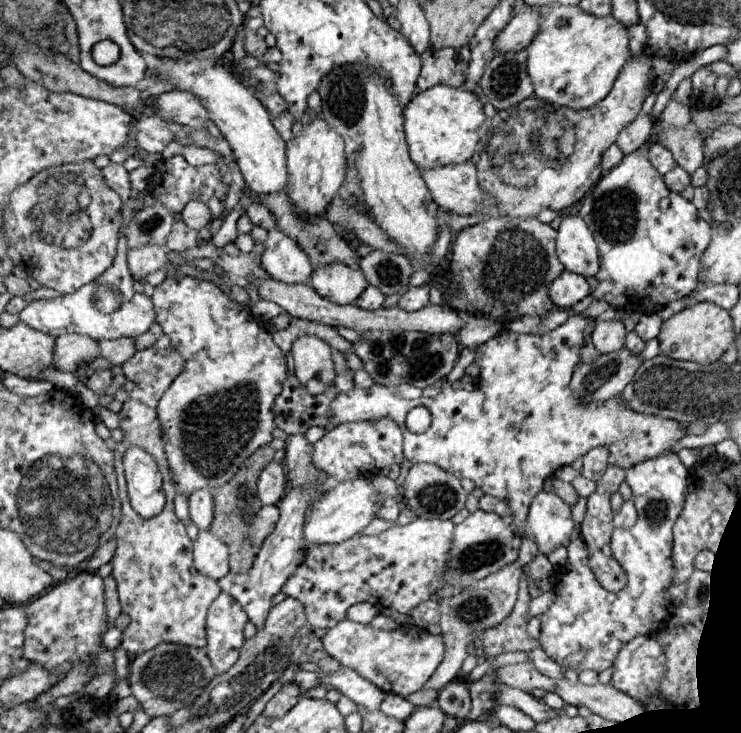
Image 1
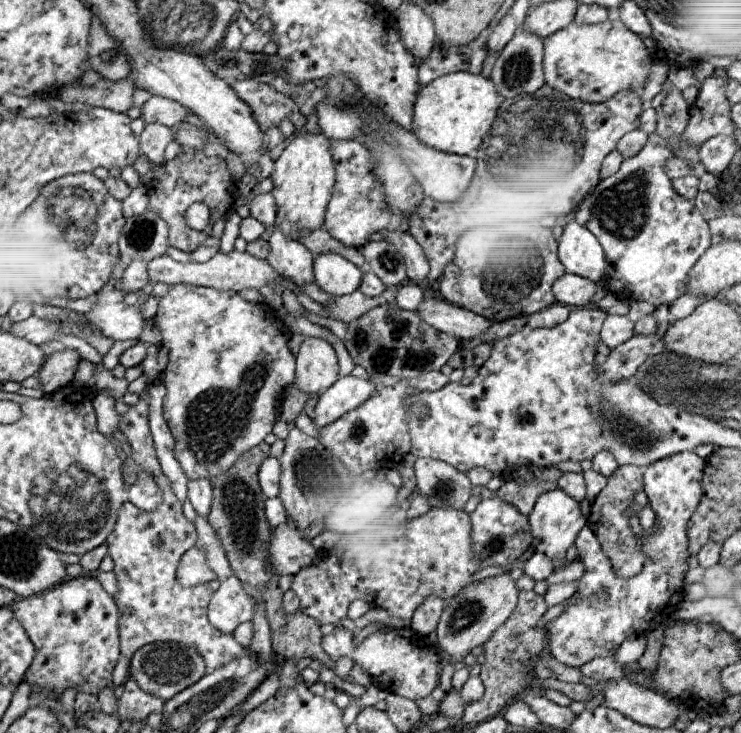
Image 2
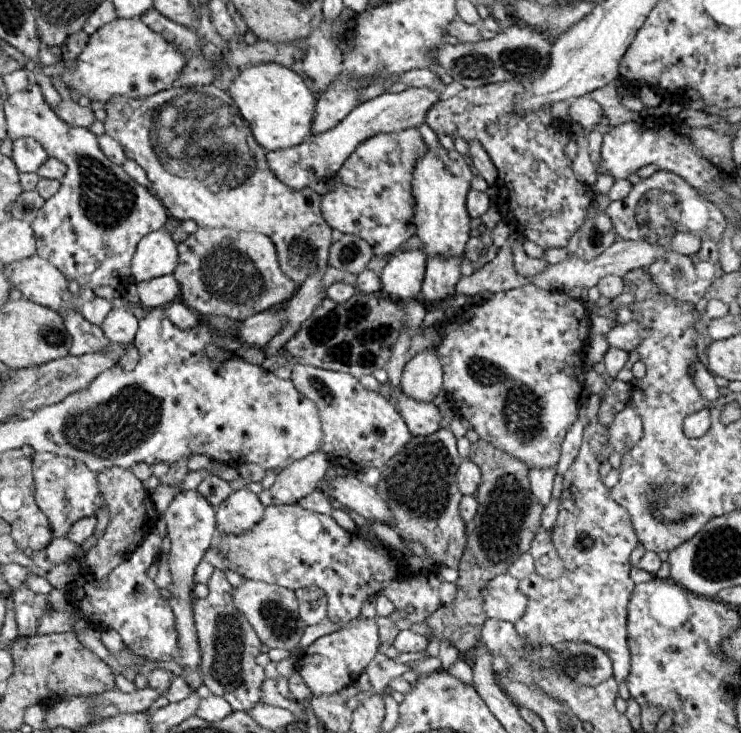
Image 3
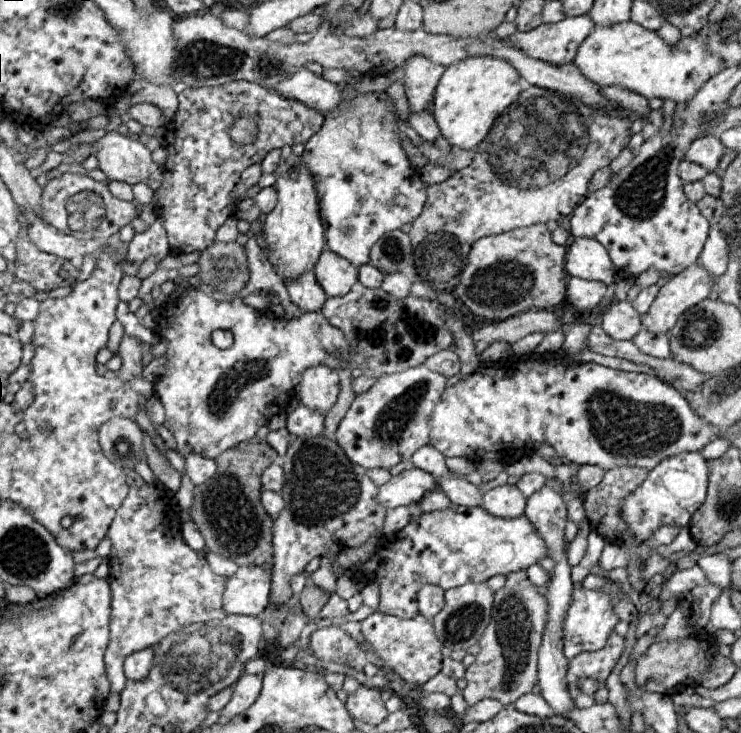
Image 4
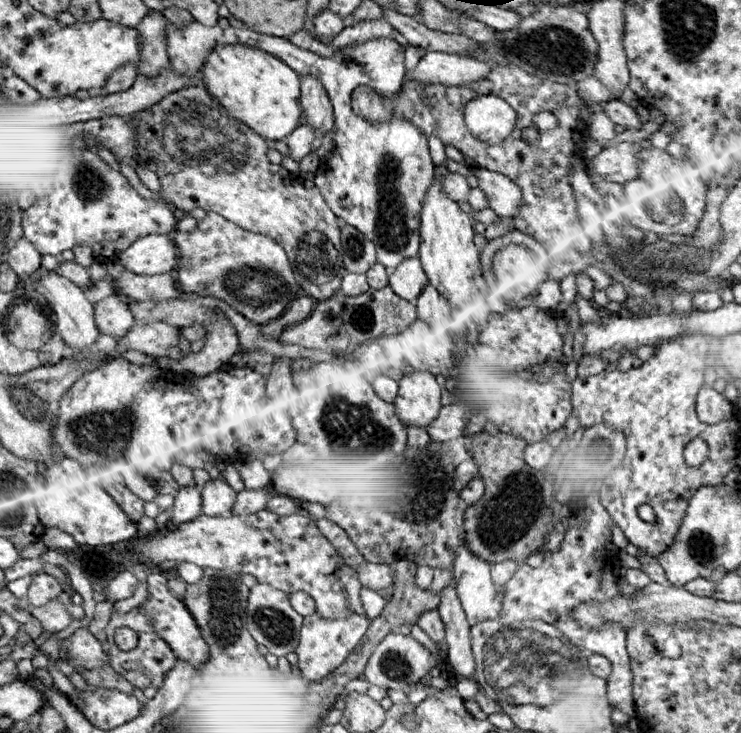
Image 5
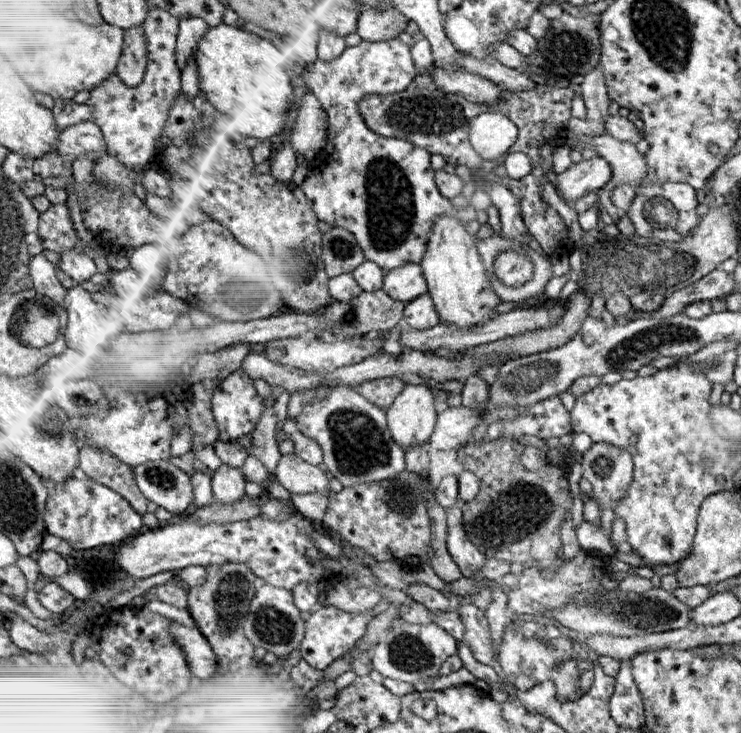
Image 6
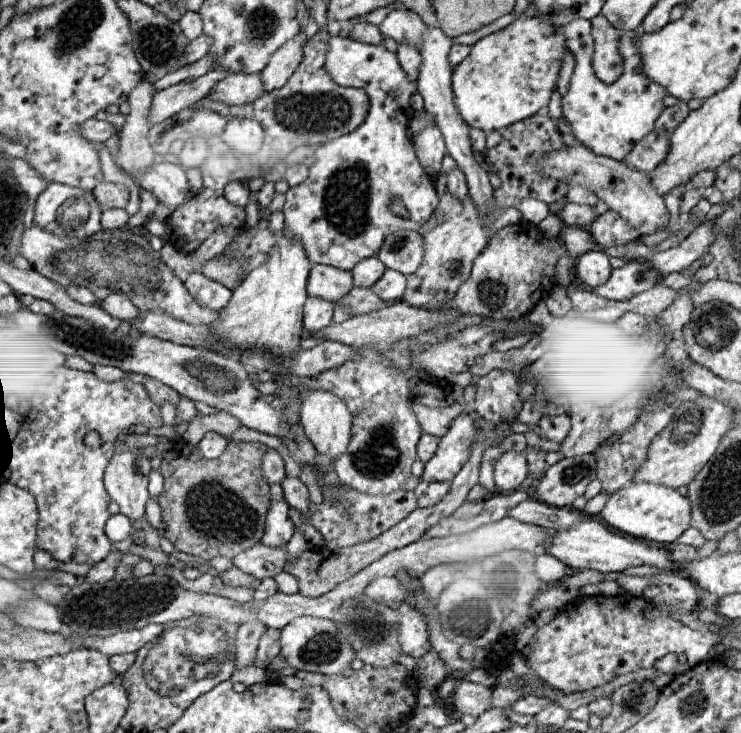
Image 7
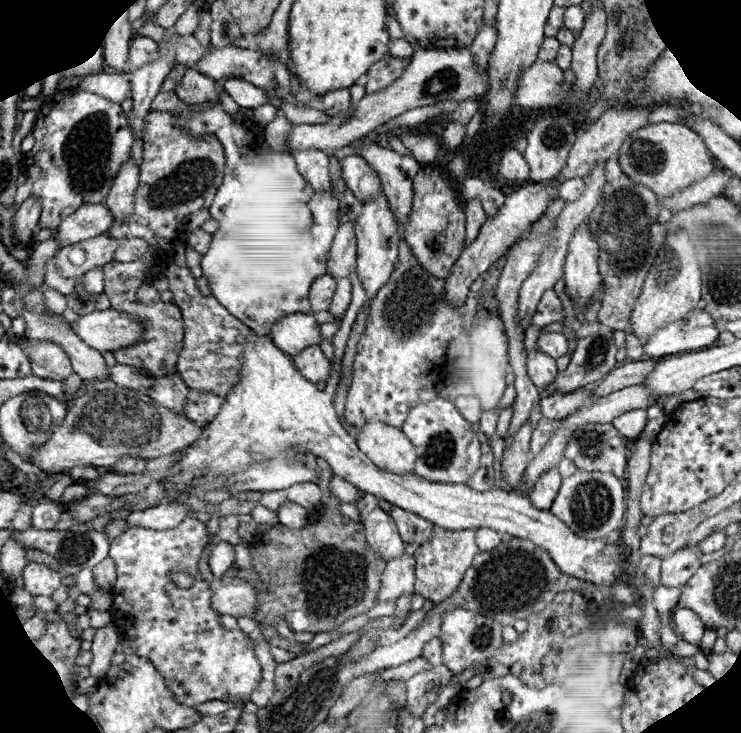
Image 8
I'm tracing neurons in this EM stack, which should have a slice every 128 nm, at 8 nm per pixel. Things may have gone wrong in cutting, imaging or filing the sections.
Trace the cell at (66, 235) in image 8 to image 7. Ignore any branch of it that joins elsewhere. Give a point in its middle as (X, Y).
(238, 90)

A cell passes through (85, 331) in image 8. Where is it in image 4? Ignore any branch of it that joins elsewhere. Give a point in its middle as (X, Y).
(121, 159)

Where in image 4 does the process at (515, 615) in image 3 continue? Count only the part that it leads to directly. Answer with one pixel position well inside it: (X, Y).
(249, 590)

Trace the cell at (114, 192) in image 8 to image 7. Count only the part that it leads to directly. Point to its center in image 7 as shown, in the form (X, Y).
(281, 68)

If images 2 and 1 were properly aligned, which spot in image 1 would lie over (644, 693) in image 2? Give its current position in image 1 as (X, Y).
(639, 702)

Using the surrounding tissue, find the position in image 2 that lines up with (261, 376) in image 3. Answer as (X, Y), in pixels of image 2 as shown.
(479, 376)

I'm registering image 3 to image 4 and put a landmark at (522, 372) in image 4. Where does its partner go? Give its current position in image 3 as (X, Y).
(218, 372)

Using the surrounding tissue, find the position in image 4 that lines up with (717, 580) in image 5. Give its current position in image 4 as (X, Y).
(13, 585)

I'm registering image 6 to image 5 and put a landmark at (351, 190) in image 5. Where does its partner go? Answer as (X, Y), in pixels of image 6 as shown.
(344, 196)

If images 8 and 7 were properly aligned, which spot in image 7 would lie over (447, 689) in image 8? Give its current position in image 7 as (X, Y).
(255, 672)

